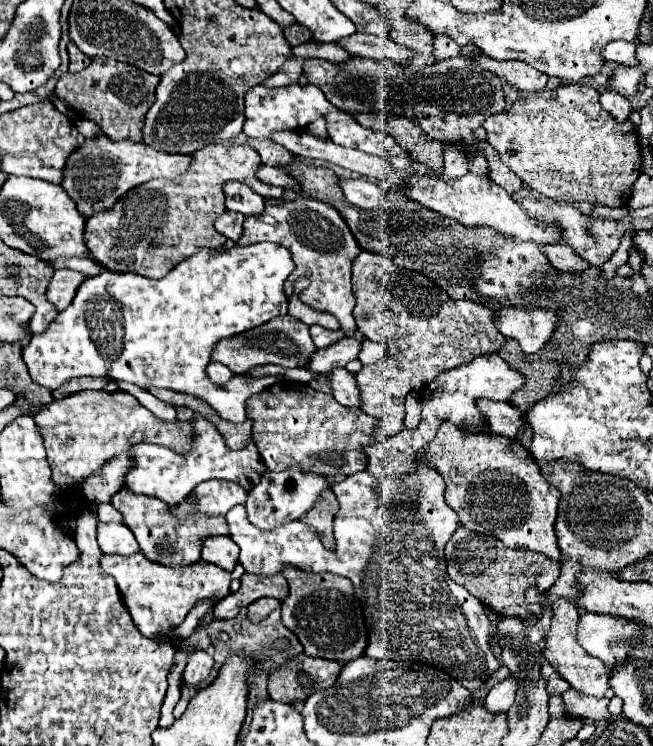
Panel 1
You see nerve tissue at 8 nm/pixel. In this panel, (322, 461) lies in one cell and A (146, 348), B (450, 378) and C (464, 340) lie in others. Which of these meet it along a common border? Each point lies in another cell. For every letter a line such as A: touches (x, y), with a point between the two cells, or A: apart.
A: touches (256, 393)
B: touches (366, 457)
C: touches (374, 418)

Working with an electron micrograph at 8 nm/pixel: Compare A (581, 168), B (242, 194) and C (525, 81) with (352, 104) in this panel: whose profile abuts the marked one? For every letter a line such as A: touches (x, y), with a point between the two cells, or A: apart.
A: touches (489, 114)
B: apart
C: touches (485, 68)

